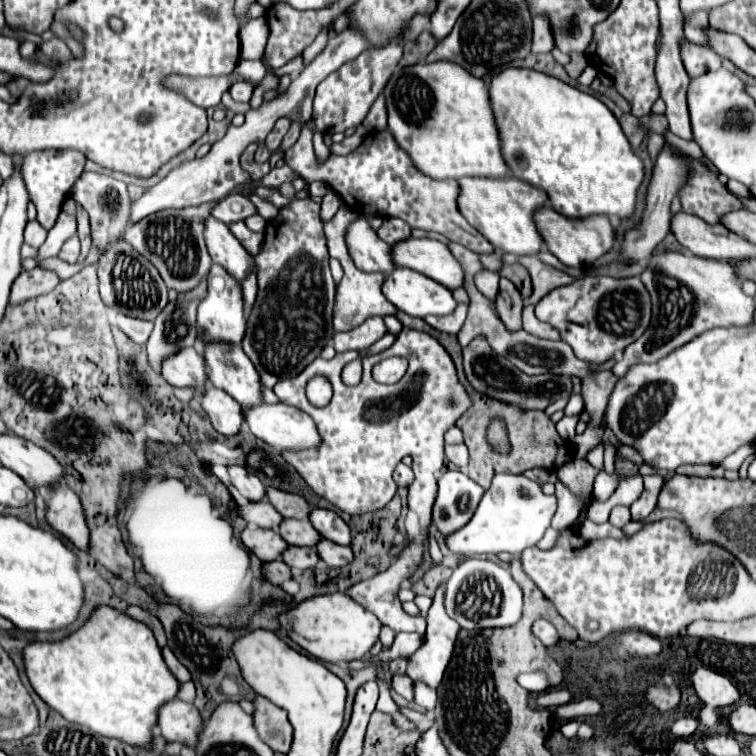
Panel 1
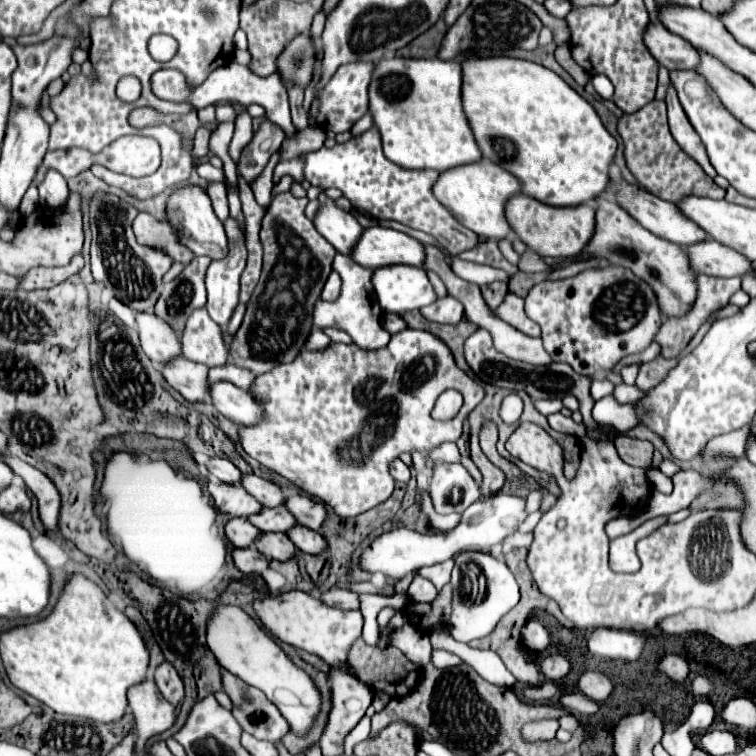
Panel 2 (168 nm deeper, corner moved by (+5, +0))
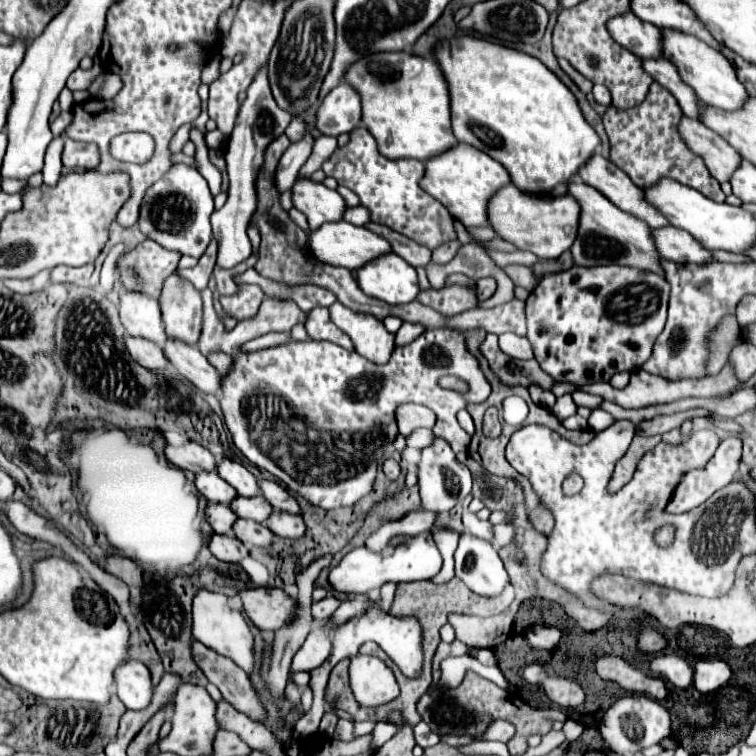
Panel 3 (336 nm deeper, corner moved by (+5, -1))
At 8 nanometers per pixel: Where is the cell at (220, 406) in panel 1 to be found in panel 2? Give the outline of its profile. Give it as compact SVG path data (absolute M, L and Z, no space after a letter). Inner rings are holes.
M180 356L168 366L160 366L160 372L168 380L168 384L178 390L188 402L208 402L210 386L206 382L206 366L194 364Z

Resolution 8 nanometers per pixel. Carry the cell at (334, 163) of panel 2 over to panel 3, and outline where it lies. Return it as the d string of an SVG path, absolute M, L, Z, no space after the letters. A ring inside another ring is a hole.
M360 125L354 131L350 131L348 145L342 149L336 149L336 153L330 157L330 161L324 163L322 169L328 177L334 177L338 185L352 189L360 197L362 205L370 211L372 221L378 221L410 237L412 241L418 241L420 245L428 249L436 249L438 245L456 239L456 233L452 227L452 215L448 213L448 209L444 209L440 201L430 197L418 185L418 181L424 175L422 161L386 159L384 155L380 155L376 141L366 127Z

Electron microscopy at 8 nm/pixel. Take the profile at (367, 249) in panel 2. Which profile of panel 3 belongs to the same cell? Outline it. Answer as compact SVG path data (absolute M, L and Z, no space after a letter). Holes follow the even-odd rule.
M336 221L334 225L322 225L316 233L308 233L308 249L312 257L320 257L320 263L326 265L336 265L336 267L346 267L346 269L358 269L372 261L378 255L384 255L390 251L390 243L376 235L370 233L364 227L356 227L346 221Z

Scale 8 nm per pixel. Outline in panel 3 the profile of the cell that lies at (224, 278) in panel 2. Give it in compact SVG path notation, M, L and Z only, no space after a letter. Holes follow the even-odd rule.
M262 65L262 69L258 69L258 73L254 75L254 81L250 83L250 87L246 91L246 99L240 105L236 125L234 125L234 131L228 141L228 149L226 149L226 171L228 171L228 179L230 179L228 201L222 209L214 211L210 217L212 233L218 241L218 265L220 267L232 269L238 263L242 263L244 259L248 259L252 253L252 245L246 235L246 227L256 209L254 181L256 181L258 169L264 163L266 145L272 143L276 137L280 137L286 131L286 127L290 125L290 121L292 121L292 115L282 111L274 101L274 97L270 93L266 65Z

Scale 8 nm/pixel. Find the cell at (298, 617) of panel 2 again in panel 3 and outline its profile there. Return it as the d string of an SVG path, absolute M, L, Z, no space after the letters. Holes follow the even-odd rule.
M256 587L256 589L244 589L238 593L242 603L244 603L244 613L248 619L262 631L274 633L282 625L286 625L294 617L294 599L288 597L282 589L276 587Z

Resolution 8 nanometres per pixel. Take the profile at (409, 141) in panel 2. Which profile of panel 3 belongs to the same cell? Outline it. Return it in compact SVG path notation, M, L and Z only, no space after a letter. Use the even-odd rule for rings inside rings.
M372 53L370 57L356 61L356 65L350 65L346 69L344 81L348 85L354 85L362 97L362 123L372 133L372 137L378 143L378 149L388 159L418 159L426 161L450 147L454 147L458 141L450 129L450 93L446 79L434 59L424 59L412 53Z

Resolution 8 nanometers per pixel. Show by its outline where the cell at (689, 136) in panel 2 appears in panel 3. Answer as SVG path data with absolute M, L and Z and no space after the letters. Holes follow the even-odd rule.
M690 117L680 121L680 133L688 147L704 159L710 175L716 181L730 181L732 173L742 163L742 157L720 135L704 127L700 121L690 121Z

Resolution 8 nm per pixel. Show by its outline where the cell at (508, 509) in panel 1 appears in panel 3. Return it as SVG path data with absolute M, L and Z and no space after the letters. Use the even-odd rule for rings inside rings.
M420 533L416 537L410 537L398 547L386 545L386 549L380 555L368 551L366 547L358 547L350 551L334 569L330 569L328 583L338 593L356 595L356 593L372 593L380 589L386 581L398 583L398 581L432 579L438 571L440 571L440 551L438 547L434 547L430 533Z

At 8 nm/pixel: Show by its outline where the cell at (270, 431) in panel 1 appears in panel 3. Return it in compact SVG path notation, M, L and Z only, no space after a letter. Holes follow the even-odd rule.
M168 337L168 341L162 345L162 351L166 353L170 365L188 381L192 381L200 391L210 395L220 393L220 373L194 345L186 345L184 341L174 341Z

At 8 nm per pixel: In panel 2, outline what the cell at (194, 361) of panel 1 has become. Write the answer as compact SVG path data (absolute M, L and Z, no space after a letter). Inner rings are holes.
M138 312L136 324L142 350L154 364L170 364L182 356L182 344L164 320L156 318L152 312Z

